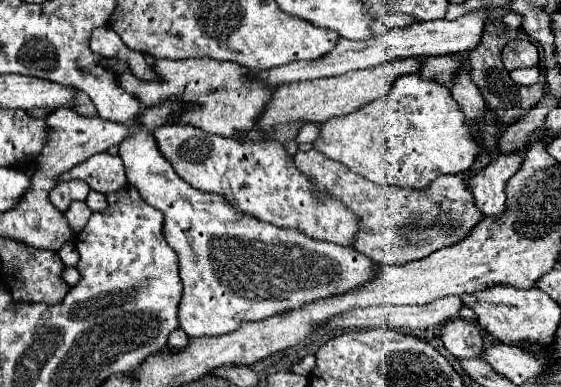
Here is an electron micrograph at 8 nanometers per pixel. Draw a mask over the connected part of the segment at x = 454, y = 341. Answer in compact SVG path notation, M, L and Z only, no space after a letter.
M453 318L443 324L439 338L445 350L455 358L475 358L483 348L483 334L475 322Z

